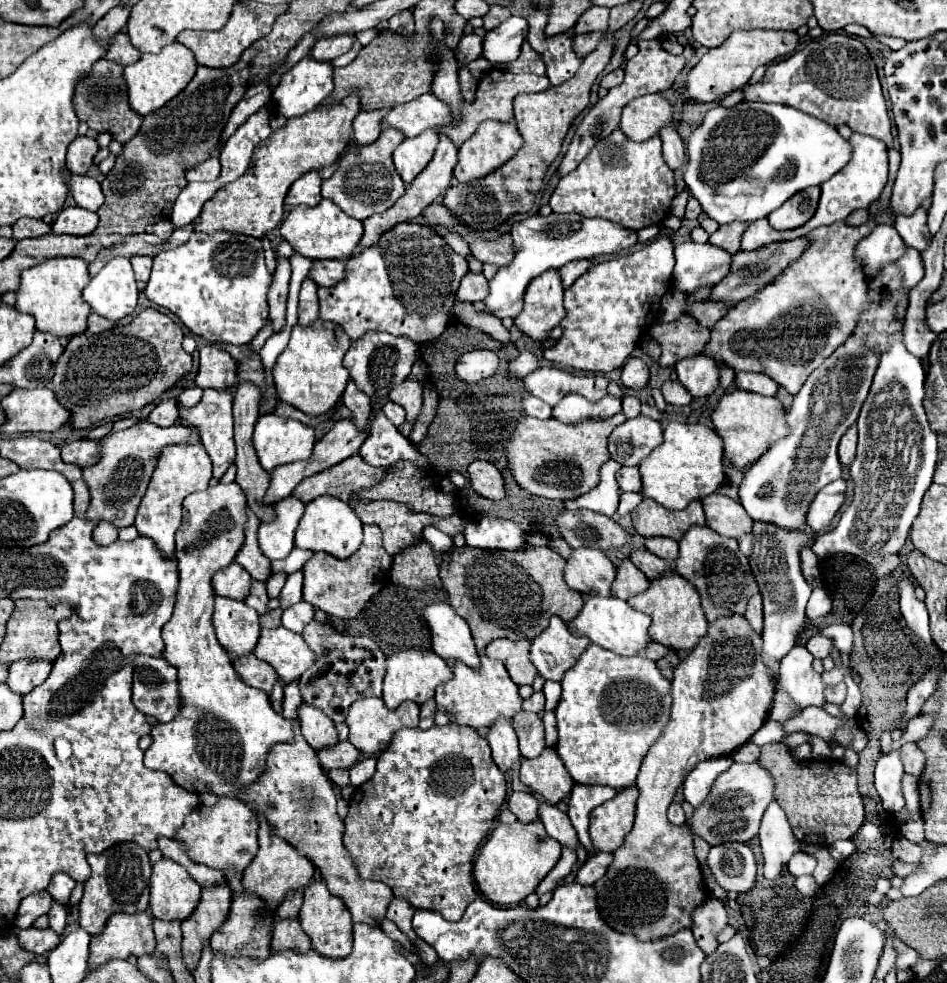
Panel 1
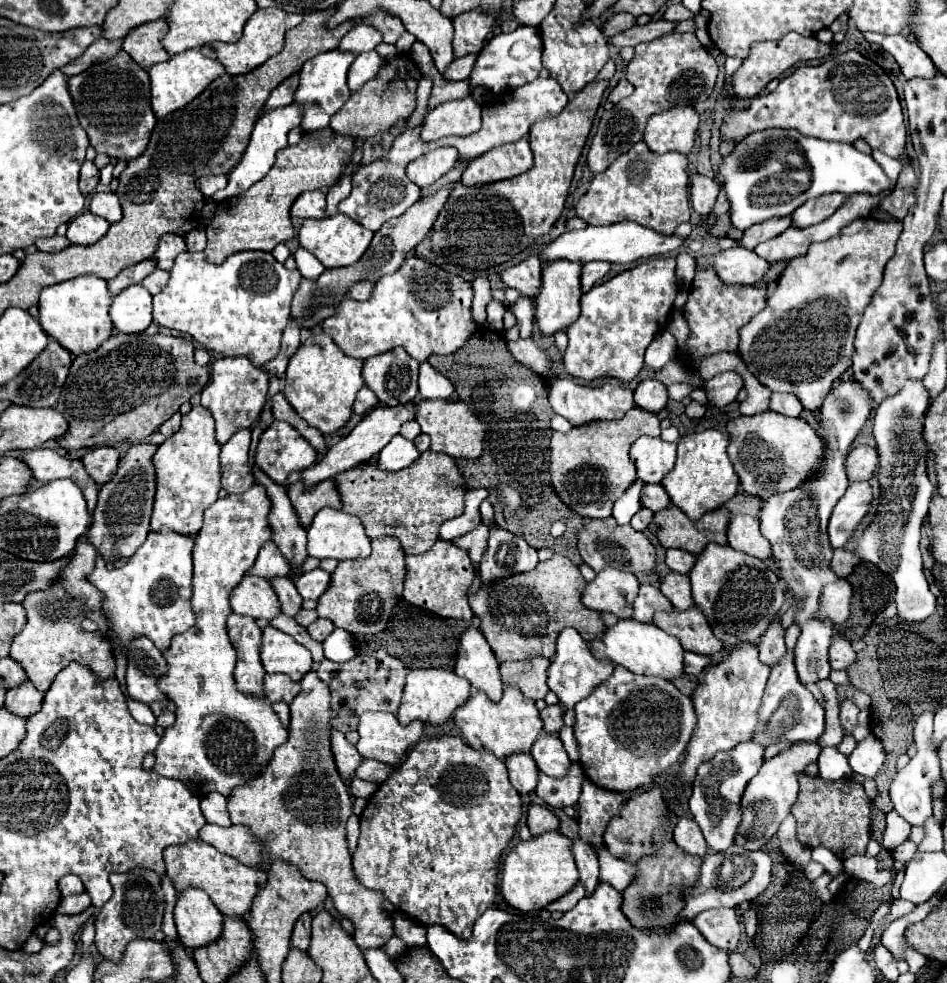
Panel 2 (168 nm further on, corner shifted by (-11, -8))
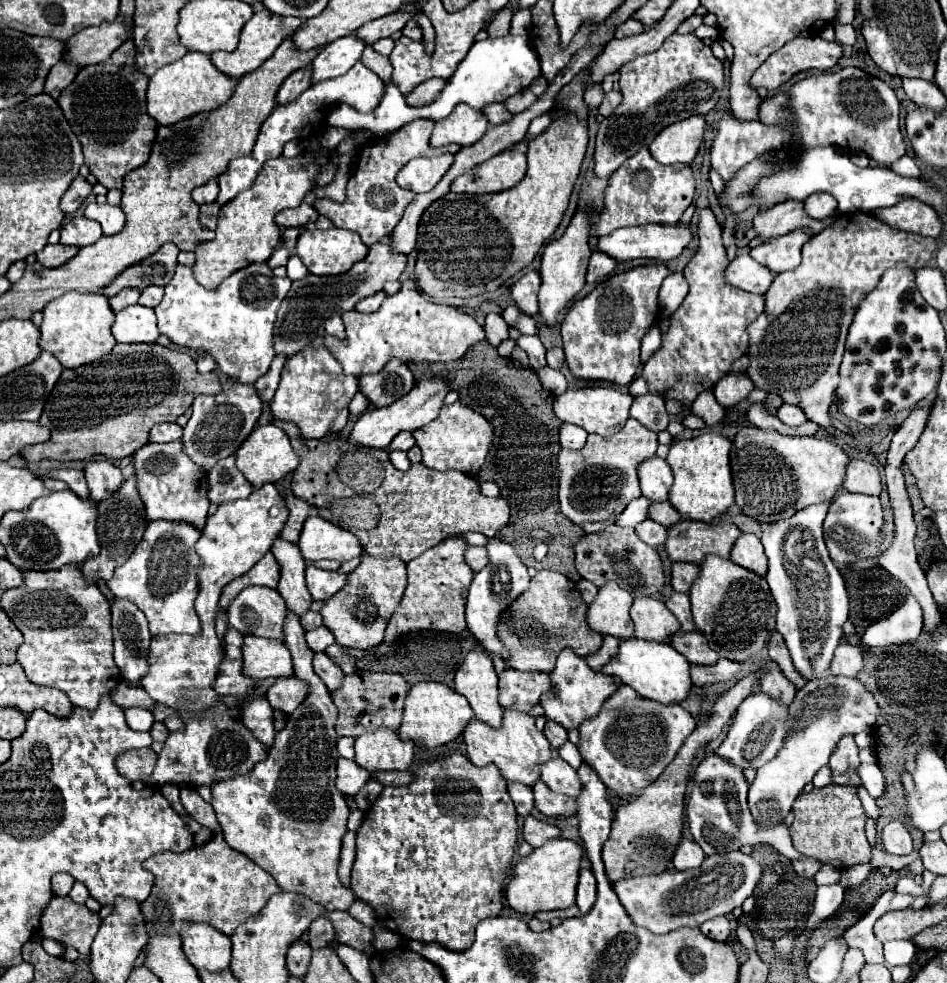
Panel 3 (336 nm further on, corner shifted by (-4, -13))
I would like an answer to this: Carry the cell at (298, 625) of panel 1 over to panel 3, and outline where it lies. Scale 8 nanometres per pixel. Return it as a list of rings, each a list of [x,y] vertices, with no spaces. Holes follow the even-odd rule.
[[[319,626],[319,628],[311,630],[311,632],[307,632],[305,638],[307,638],[307,644],[311,646],[313,652],[325,652],[327,646],[335,644],[335,636],[325,626]]]

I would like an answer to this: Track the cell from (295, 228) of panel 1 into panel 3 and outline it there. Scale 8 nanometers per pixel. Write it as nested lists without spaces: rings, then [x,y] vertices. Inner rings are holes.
[[[307,228],[297,240],[297,256],[307,266],[309,274],[315,274],[315,276],[345,274],[355,262],[361,262],[367,256],[367,250],[369,248],[361,242],[359,234],[343,228],[331,228],[331,230]]]

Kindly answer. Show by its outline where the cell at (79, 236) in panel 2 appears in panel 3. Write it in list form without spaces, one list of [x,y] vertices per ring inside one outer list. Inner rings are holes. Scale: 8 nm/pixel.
[[[85,216],[81,218],[73,218],[71,222],[67,222],[61,228],[61,244],[67,246],[89,246],[93,242],[97,242],[97,238],[101,236],[101,226],[95,220],[89,220]]]

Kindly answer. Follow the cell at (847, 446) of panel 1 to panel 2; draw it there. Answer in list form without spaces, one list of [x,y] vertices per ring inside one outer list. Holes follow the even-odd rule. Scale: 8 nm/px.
[[[858,445],[848,453],[846,473],[850,481],[868,481],[876,469],[878,453],[874,447]]]

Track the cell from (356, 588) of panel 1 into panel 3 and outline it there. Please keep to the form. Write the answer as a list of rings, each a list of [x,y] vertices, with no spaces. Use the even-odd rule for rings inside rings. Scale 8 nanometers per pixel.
[[[363,554],[361,564],[349,574],[347,584],[321,608],[323,624],[335,634],[337,644],[343,648],[371,650],[379,646],[383,642],[385,626],[401,602],[405,582],[405,562],[401,562],[399,558],[373,558],[369,554]]]

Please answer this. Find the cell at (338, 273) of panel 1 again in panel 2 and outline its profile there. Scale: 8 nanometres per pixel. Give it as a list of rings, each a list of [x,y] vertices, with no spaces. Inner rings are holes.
[[[358,281],[358,283],[354,283],[352,287],[350,287],[350,293],[348,293],[348,297],[352,297],[352,299],[358,299],[358,301],[364,301],[364,299],[368,299],[370,297],[370,291],[372,291],[372,283],[370,281]]]

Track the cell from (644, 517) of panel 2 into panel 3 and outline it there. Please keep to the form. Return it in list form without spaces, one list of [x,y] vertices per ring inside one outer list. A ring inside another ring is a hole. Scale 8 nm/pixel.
[[[653,520],[641,522],[639,526],[635,526],[635,532],[637,532],[637,536],[639,536],[645,544],[649,544],[649,546],[653,546],[653,548],[663,546],[665,540],[667,540],[667,528],[661,526],[661,524],[657,524],[657,522],[653,522]]]

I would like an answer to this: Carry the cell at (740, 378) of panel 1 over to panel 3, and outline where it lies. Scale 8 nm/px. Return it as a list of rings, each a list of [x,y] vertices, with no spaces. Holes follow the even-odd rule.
[[[783,404],[777,412],[777,418],[787,426],[801,426],[803,422],[807,422],[807,416],[803,414],[803,410],[799,406],[791,406],[791,404]]]

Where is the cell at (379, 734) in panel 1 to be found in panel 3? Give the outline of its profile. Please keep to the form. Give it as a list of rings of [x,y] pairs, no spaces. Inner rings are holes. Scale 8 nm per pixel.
[[[379,728],[355,740],[355,762],[371,774],[407,770],[413,764],[413,746],[413,742],[401,740],[397,732]]]

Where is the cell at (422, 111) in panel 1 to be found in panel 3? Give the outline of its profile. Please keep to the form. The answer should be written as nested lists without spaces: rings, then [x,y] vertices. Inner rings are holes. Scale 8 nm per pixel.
[[[467,104],[455,106],[449,118],[435,122],[435,130],[431,136],[431,146],[471,146],[475,144],[489,128],[489,122],[481,110],[475,110]]]

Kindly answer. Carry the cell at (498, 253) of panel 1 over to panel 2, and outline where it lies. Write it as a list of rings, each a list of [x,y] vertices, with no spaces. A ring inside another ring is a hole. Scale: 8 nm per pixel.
[[[530,255],[528,259],[520,261],[518,265],[504,269],[500,273],[500,279],[508,287],[518,289],[522,295],[536,297],[538,289],[540,289],[540,281],[542,281],[542,263],[540,263],[538,255]]]

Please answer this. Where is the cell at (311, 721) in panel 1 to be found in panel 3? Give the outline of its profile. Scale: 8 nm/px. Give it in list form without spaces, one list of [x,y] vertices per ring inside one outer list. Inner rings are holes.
[[[337,760],[337,788],[343,796],[355,798],[355,794],[359,794],[369,778],[371,774],[367,774],[367,770],[361,770],[361,766],[357,766],[353,760]]]

